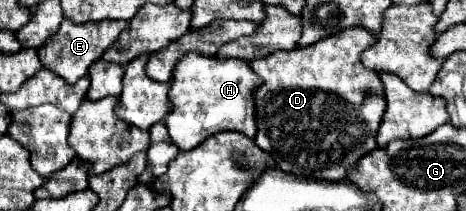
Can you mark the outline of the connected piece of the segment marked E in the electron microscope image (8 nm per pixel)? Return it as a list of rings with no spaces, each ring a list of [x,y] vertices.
[[[64,20],[60,30],[40,46],[40,62],[44,68],[62,76],[66,82],[74,84],[78,78],[88,74],[88,68],[104,54],[104,50],[118,38],[118,34],[128,26],[126,20],[100,20],[100,22],[68,22]]]

